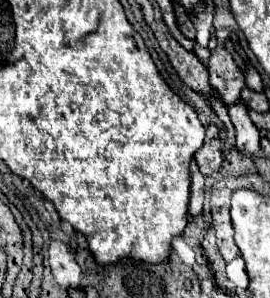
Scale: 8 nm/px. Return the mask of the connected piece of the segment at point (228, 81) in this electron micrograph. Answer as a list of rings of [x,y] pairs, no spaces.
[[[218,47],[212,53],[208,61],[208,73],[212,87],[216,87],[218,95],[224,101],[228,101],[228,95],[240,95],[240,91],[246,87],[246,77],[242,69],[224,47]]]

